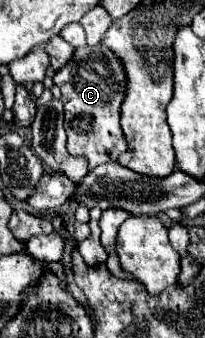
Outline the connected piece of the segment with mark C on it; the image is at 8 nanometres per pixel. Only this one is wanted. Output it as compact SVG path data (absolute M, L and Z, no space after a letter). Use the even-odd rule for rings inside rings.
M96 45L96 47L82 47L76 49L74 59L64 65L60 71L56 71L54 75L54 83L60 87L62 91L62 101L64 101L64 129L68 135L68 153L72 157L84 157L88 161L88 169L92 171L96 165L104 165L110 161L116 161L120 153L126 151L126 139L122 135L120 129L120 103L124 97L124 73L122 73L122 65L118 65L118 59L108 53L108 49L104 45Z

